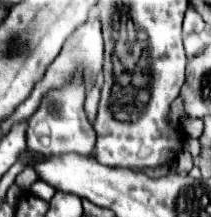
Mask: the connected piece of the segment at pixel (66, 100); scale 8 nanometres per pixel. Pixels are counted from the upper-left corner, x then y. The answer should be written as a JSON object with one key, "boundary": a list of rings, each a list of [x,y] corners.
{"boundary":[[[67,84],[61,92],[51,92],[41,108],[27,120],[27,148],[41,154],[57,152],[81,152],[91,154],[95,146],[95,130],[87,122],[83,102],[85,102],[85,84]]]}

